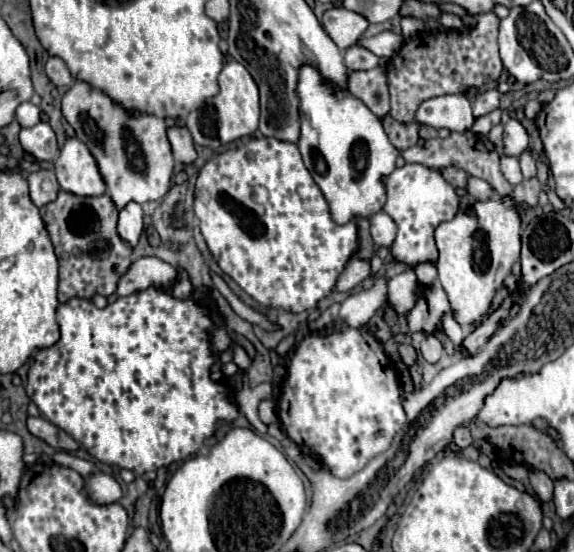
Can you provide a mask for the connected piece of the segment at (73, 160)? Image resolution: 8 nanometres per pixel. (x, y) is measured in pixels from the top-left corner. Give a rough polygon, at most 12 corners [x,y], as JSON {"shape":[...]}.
{"shape":[[77,137],[55,161],[63,191],[105,193],[97,163]]}

